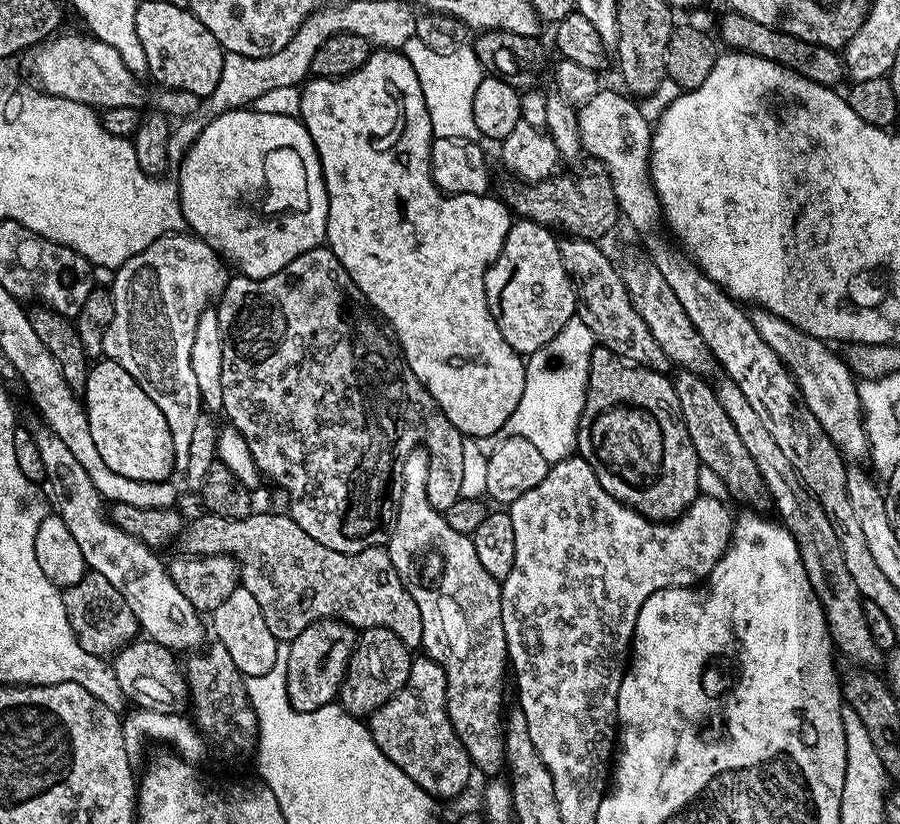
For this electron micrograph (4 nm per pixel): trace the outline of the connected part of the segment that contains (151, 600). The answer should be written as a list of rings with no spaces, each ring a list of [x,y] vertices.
[[[43,422],[31,425],[30,431],[38,446],[38,454],[42,454],[42,467],[46,469],[47,487],[52,487],[51,499],[54,501],[55,511],[62,518],[62,522],[66,522],[70,534],[74,534],[89,569],[102,574],[111,582],[114,590],[122,594],[126,606],[130,606],[134,614],[139,631],[147,639],[158,642],[177,654],[199,649],[205,643],[205,621],[204,624],[200,621],[203,620],[201,613],[197,612],[190,598],[186,598],[186,594],[182,594],[182,590],[174,586],[168,576],[165,561],[160,561],[156,557],[159,555],[138,542],[138,538],[118,530],[118,526],[112,524],[106,515],[104,497],[100,495],[94,482],[90,482],[90,476],[74,459],[74,453],[67,448],[66,442],[62,442],[62,438],[55,436]]]

